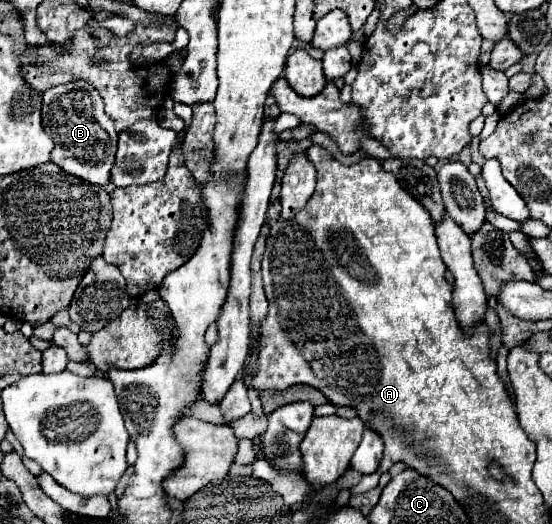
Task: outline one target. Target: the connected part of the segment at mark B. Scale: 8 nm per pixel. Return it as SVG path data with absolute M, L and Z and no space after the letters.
M85 81L53 87L43 93L41 117L47 135L55 141L51 161L69 175L75 175L91 185L105 187L111 179L111 169L115 163L117 133L111 119L103 111L101 95Z

